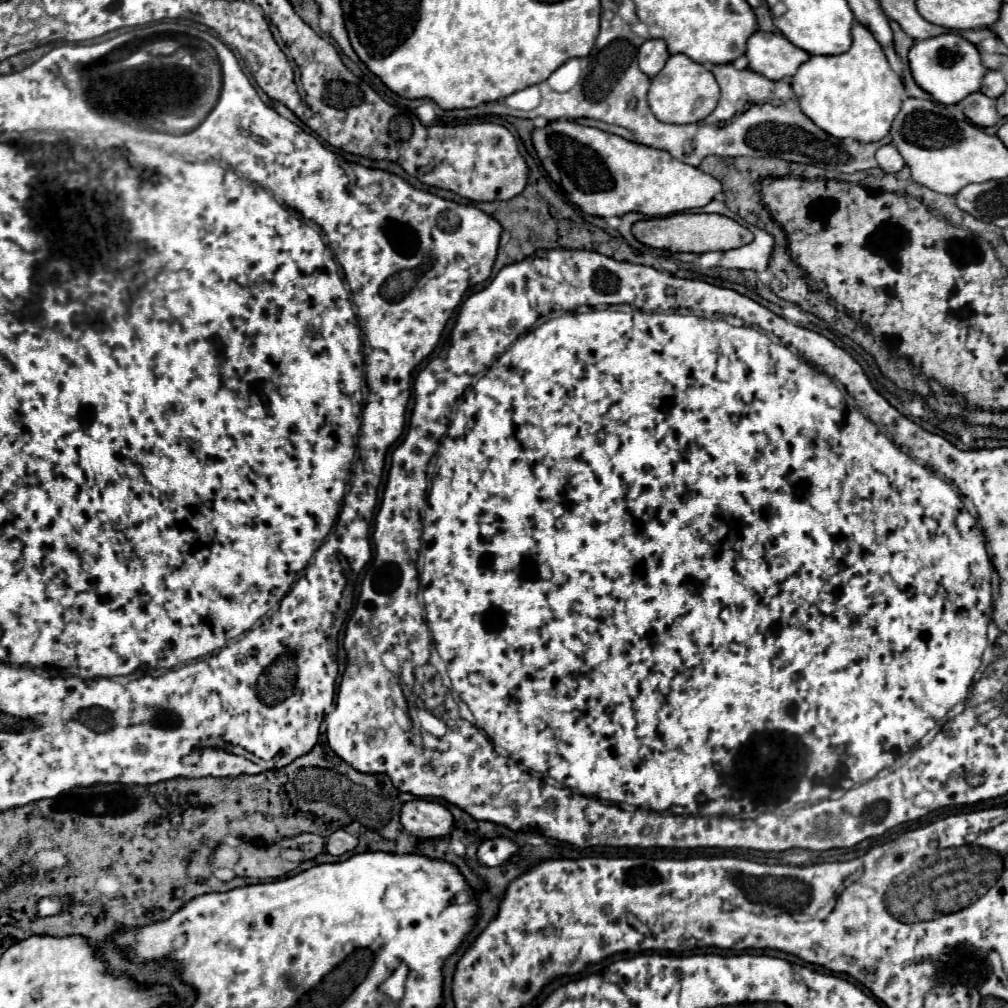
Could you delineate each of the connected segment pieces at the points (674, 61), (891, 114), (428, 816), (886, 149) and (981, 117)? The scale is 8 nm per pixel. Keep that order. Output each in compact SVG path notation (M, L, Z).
M686 54L670 56L666 66L652 78L648 90L650 110L660 122L670 122L670 124L700 122L716 108L718 100L720 100L720 88L714 74L706 66L688 58Z
M856 22L852 38L852 48L840 56L810 56L790 84L794 84L802 112L824 132L834 138L878 142L890 132L892 120L900 112L904 86L868 28Z
M414 798L402 806L400 822L416 838L442 838L454 828L452 812L432 800Z
M892 144L882 146L882 148L876 152L876 160L878 160L878 164L880 164L880 168L882 168L884 172L900 172L900 170L906 166L904 158L900 156L900 152L898 152Z
M974 92L966 96L960 104L962 104L966 118L970 118L970 122L976 126L994 126L1000 120L996 112L996 102L984 96L982 92Z

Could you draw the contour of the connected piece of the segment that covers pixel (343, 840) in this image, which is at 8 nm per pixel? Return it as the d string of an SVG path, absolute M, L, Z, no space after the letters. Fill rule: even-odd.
M336 830L336 832L328 838L328 842L326 842L326 850L328 850L330 854L334 854L334 856L340 856L340 854L344 854L344 852L354 850L356 844L358 844L358 838L354 838L354 836L348 834L346 830Z

